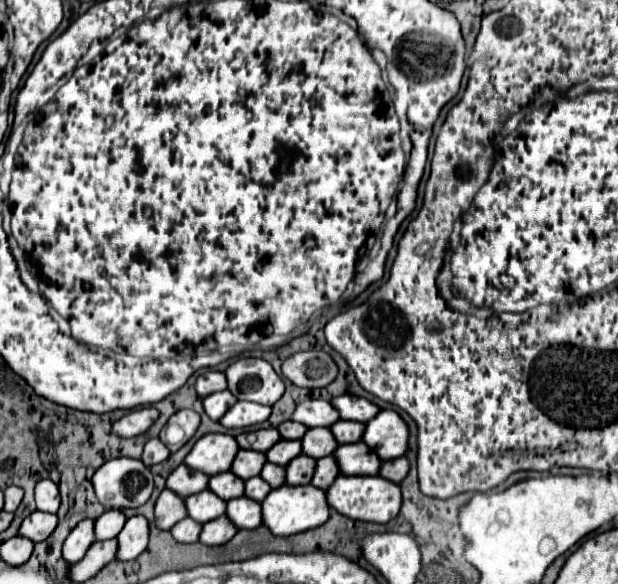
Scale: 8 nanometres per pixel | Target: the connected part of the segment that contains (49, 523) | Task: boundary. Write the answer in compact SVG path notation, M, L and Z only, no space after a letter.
M33 512L31 516L27 516L19 528L19 534L29 538L31 542L41 542L45 538L49 538L49 534L55 530L57 526L57 516L55 514L47 514L47 512Z

